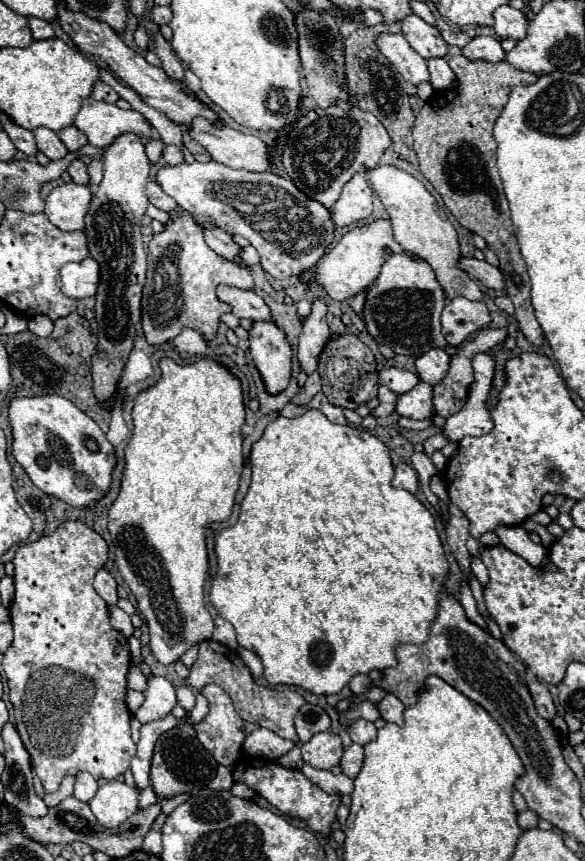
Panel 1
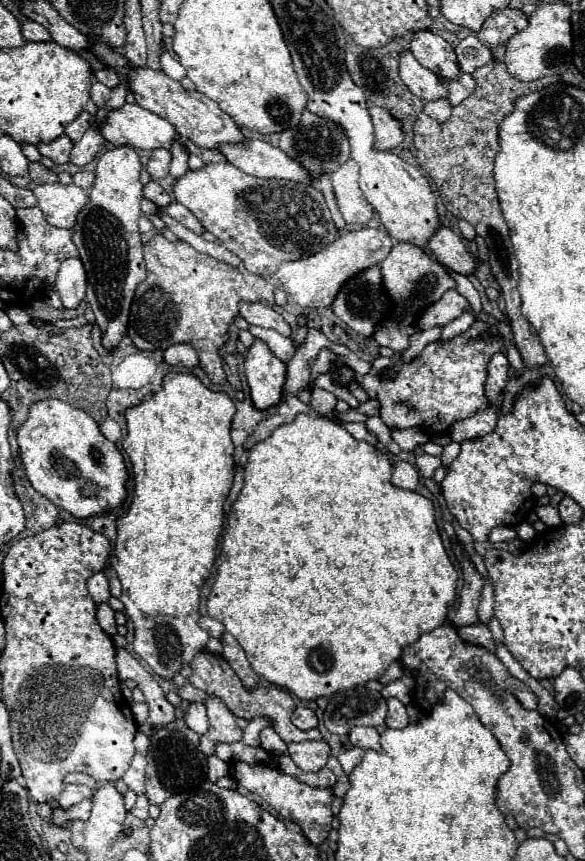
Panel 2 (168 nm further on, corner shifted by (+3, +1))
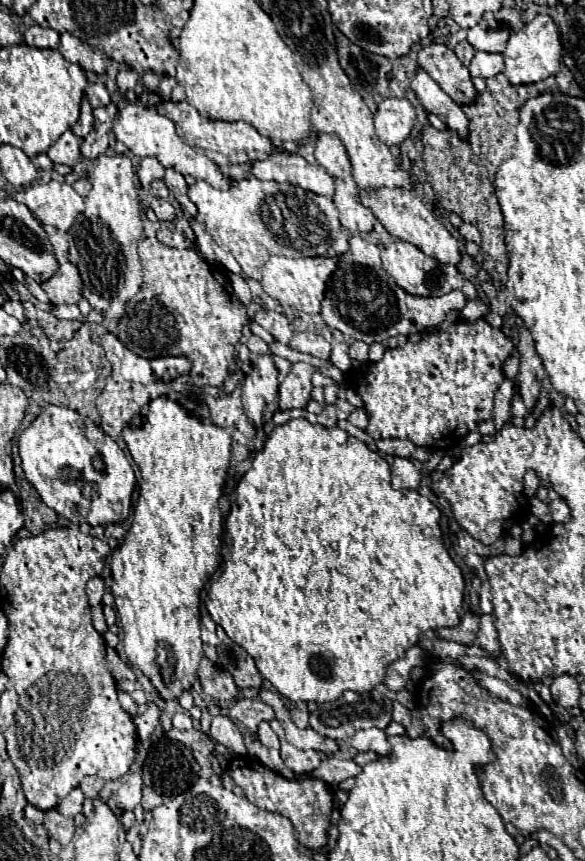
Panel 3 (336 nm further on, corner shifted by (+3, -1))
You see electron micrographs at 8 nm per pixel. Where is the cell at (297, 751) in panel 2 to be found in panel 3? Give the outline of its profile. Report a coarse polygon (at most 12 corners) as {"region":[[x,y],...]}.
{"region":[[282,741],[280,757],[294,775],[320,765],[316,751],[302,751]]}

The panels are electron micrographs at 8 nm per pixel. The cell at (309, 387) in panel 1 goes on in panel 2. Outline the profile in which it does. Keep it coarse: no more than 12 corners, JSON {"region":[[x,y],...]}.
{"region":[[322,351],[312,365],[310,387],[320,375],[330,371],[334,355]]}

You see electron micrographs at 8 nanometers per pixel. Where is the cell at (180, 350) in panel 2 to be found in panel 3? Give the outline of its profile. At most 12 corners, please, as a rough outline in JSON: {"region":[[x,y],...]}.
{"region":[[184,357],[152,359],[154,377],[168,383],[178,375],[190,373]]}

